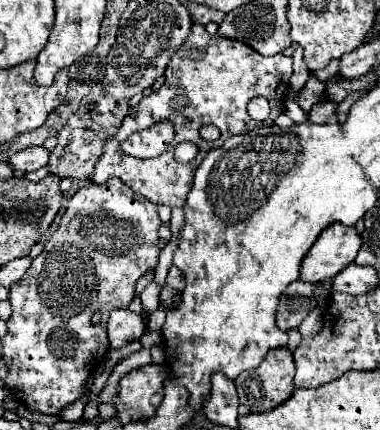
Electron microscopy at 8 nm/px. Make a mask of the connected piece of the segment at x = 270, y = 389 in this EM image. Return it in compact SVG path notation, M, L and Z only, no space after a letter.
M274 348L266 354L262 364L254 370L246 370L236 378L236 388L240 396L240 404L250 412L268 412L282 402L286 402L294 392L294 358L288 348Z

